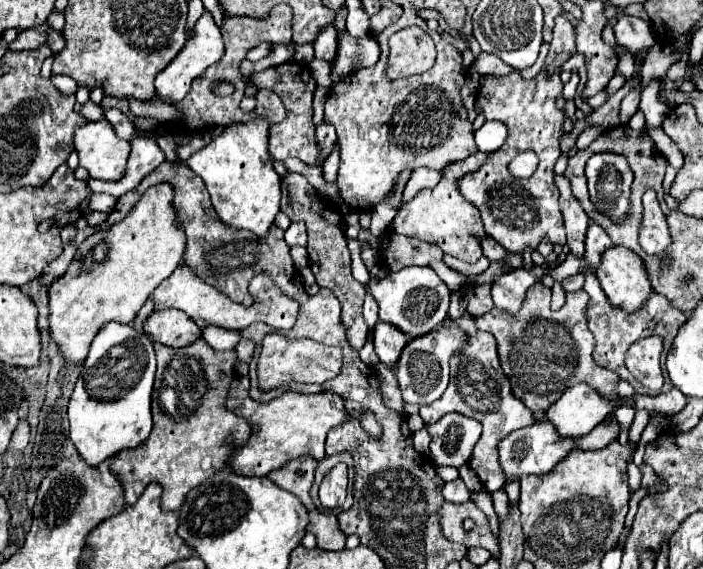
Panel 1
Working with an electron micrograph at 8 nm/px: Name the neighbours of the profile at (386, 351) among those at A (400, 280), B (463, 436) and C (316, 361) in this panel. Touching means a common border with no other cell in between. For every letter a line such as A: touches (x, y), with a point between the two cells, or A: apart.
A: touches (396, 327)
B: apart
C: apart

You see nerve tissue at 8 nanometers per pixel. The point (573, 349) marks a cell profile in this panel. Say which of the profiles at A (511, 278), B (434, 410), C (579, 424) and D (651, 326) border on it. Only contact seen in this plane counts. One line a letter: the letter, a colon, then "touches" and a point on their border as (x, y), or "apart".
A: touches (521, 303)
B: touches (500, 365)
C: touches (587, 384)
D: touches (594, 338)

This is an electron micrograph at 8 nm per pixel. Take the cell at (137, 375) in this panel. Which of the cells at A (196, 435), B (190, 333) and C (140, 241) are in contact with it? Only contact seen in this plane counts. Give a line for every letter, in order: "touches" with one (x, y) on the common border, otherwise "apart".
A: touches (150, 405)
B: touches (149, 335)
C: touches (97, 334)

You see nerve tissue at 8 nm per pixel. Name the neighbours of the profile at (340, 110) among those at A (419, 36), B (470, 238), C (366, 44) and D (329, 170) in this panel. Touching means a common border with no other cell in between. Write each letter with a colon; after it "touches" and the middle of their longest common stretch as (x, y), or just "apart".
A: touches (414, 74)
B: touches (467, 157)
C: touches (363, 67)
D: touches (338, 163)

